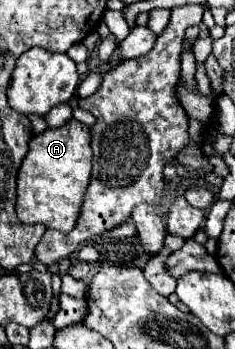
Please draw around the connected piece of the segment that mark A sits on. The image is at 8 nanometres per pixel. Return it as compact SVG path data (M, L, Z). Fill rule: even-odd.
M69 119L63 127L45 129L29 141L29 153L25 155L17 173L17 217L25 225L41 223L47 229L69 233L75 227L83 195L91 177L93 153L89 147L89 127L77 119Z

